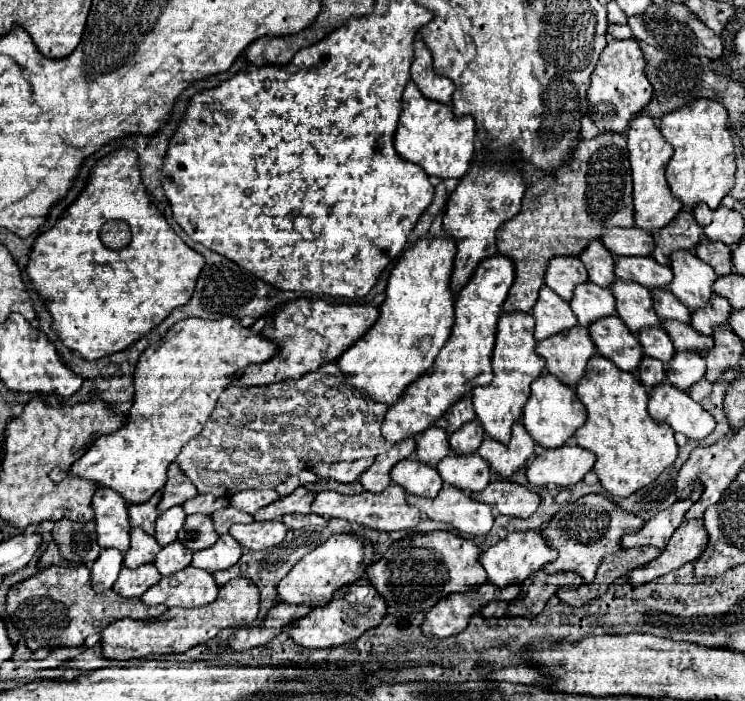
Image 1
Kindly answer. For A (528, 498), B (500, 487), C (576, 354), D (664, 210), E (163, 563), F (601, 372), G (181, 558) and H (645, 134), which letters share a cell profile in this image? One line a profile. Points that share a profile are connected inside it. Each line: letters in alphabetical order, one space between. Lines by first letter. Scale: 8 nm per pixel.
A B
C
D H
E G
F

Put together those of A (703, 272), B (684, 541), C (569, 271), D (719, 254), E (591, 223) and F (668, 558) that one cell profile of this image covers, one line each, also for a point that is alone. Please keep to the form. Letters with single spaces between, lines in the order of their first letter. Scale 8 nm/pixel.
A
B F
C
D
E

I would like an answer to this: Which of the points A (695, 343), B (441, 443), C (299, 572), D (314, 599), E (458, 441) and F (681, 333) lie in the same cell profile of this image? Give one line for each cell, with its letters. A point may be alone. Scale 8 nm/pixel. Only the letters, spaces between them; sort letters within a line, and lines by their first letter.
A F
B
C D
E

